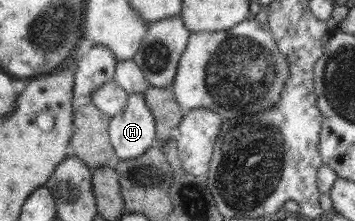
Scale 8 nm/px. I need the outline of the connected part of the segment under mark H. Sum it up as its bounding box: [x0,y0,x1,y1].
[108,93,157,161]

